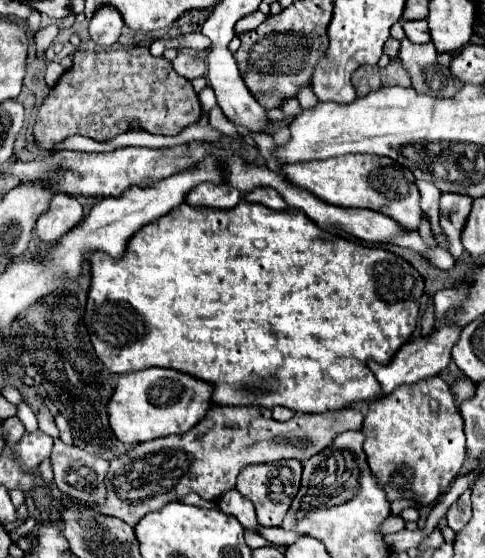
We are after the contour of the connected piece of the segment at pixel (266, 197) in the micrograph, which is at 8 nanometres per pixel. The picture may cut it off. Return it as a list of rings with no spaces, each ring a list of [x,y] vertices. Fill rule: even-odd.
[[[260,186],[260,188],[254,188],[252,192],[244,194],[244,200],[246,202],[258,202],[258,204],[264,204],[272,210],[286,210],[288,204],[284,202],[284,198],[274,190],[274,188],[266,188],[266,186]]]

